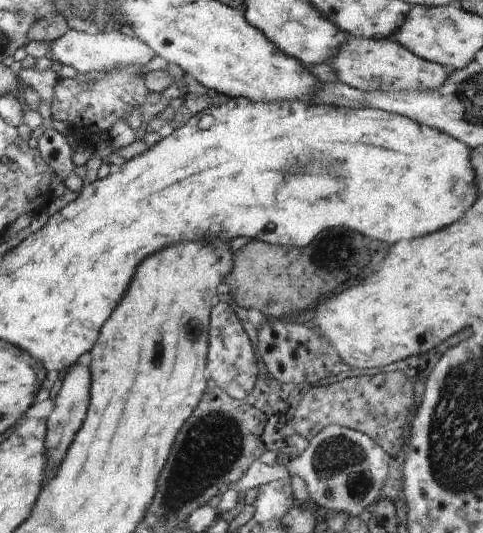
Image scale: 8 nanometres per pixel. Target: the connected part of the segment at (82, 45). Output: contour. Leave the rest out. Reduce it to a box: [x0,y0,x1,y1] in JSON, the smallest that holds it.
[24,28,157,73]

